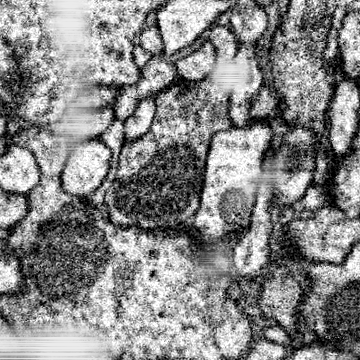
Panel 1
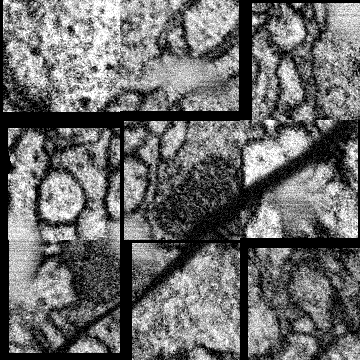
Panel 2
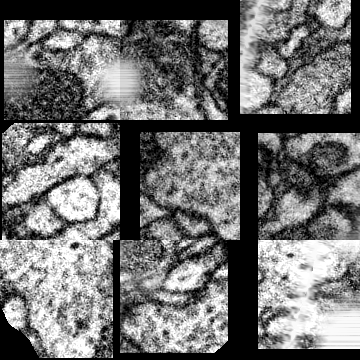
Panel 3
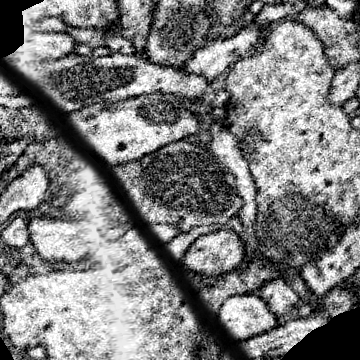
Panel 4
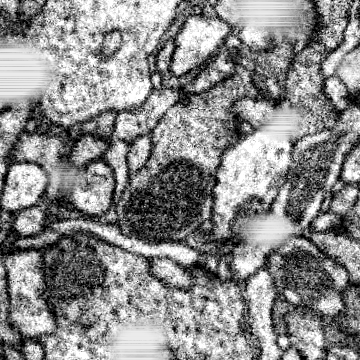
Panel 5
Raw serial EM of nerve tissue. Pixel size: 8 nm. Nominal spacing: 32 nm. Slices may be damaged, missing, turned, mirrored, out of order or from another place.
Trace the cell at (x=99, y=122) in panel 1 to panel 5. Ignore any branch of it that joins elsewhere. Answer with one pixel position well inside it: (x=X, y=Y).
(x=88, y=148)

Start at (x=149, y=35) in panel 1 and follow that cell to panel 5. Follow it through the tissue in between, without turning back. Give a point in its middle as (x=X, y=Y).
(x=163, y=61)

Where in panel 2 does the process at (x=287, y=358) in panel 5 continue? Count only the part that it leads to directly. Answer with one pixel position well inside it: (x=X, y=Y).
(x=300, y=348)

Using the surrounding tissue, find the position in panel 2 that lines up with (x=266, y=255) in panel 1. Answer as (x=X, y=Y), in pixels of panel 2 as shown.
(x=278, y=233)

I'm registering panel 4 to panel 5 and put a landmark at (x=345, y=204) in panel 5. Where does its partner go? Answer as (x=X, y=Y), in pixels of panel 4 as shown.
(x=94, y=33)

